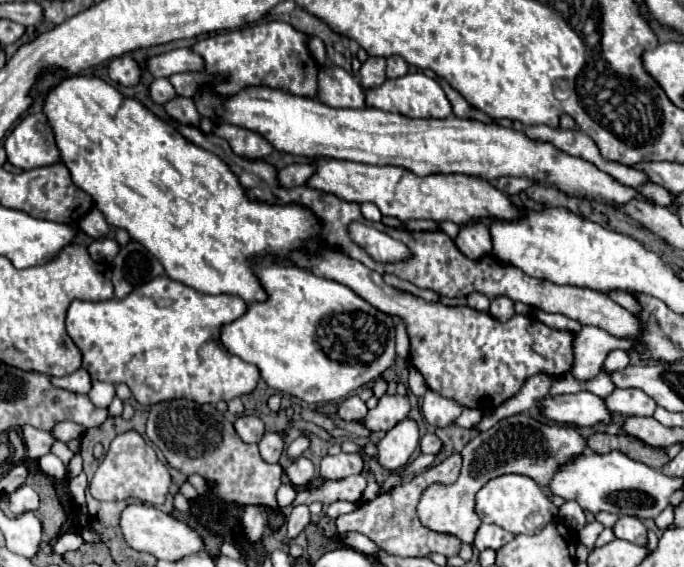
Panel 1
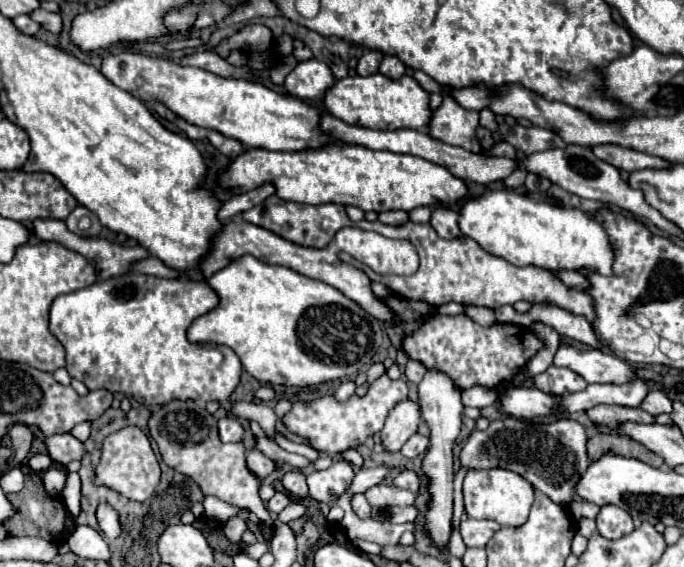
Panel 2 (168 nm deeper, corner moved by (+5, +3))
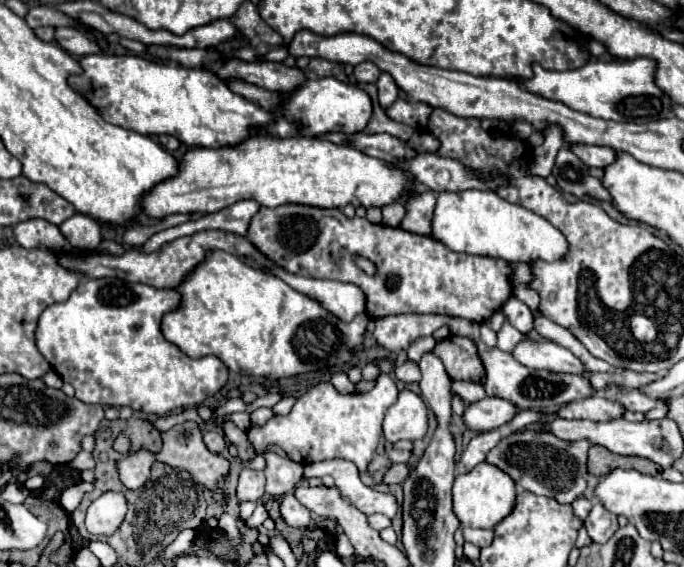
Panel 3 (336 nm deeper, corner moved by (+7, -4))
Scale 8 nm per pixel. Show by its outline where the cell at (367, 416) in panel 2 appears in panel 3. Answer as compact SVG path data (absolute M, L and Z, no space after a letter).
M379 374L375 388L365 394L339 394L331 382L321 382L307 394L303 394L287 416L273 416L263 426L251 426L247 432L247 440L257 454L275 444L283 448L287 458L293 462L311 464L343 458L351 460L359 468L359 474L363 474L367 472L367 466L379 444L383 414L397 400L397 394L397 384L389 374Z

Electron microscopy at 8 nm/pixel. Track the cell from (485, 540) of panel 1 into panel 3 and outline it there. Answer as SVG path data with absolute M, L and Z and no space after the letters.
M463 528L463 536L467 542L485 548L493 542L493 530L477 530L477 528Z

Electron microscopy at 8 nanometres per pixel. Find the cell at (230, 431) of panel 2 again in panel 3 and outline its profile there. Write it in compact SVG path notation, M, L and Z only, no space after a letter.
M209 430L203 434L203 442L211 452L221 452L223 448L227 448L227 442L223 438L223 434L219 430Z

